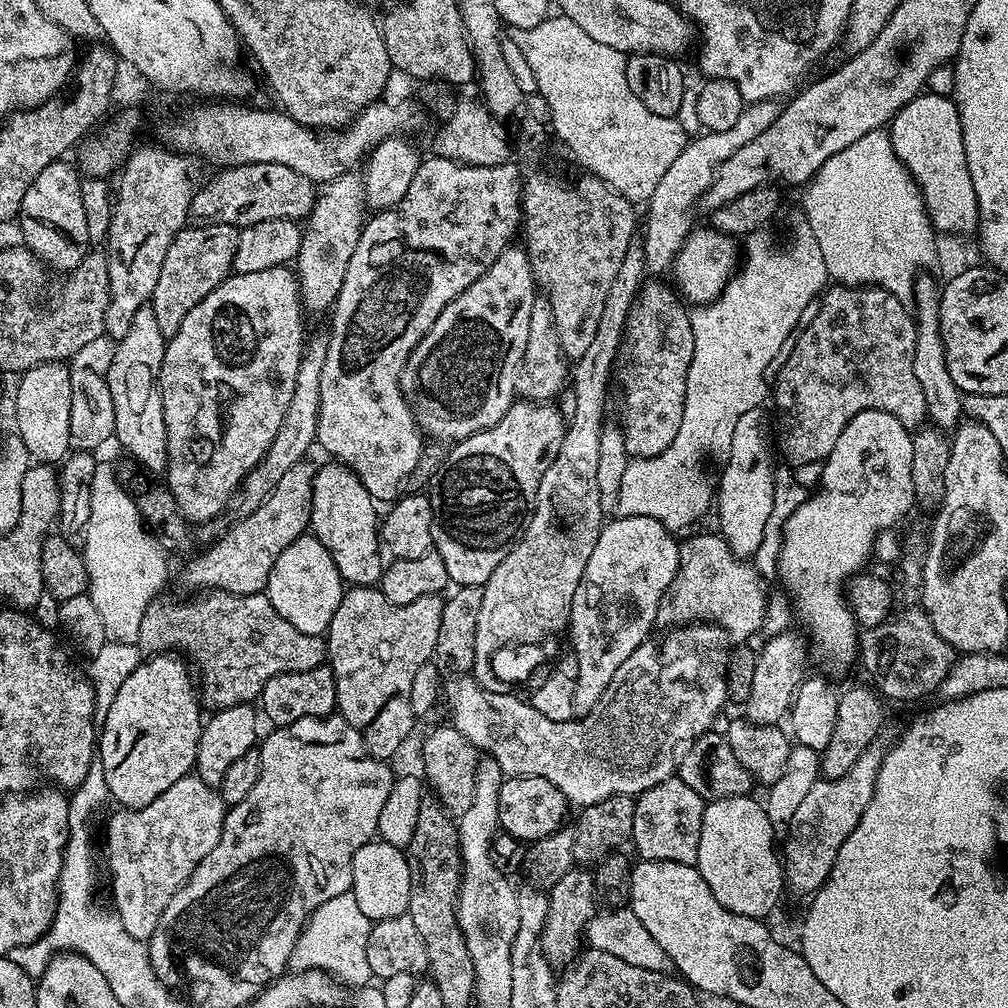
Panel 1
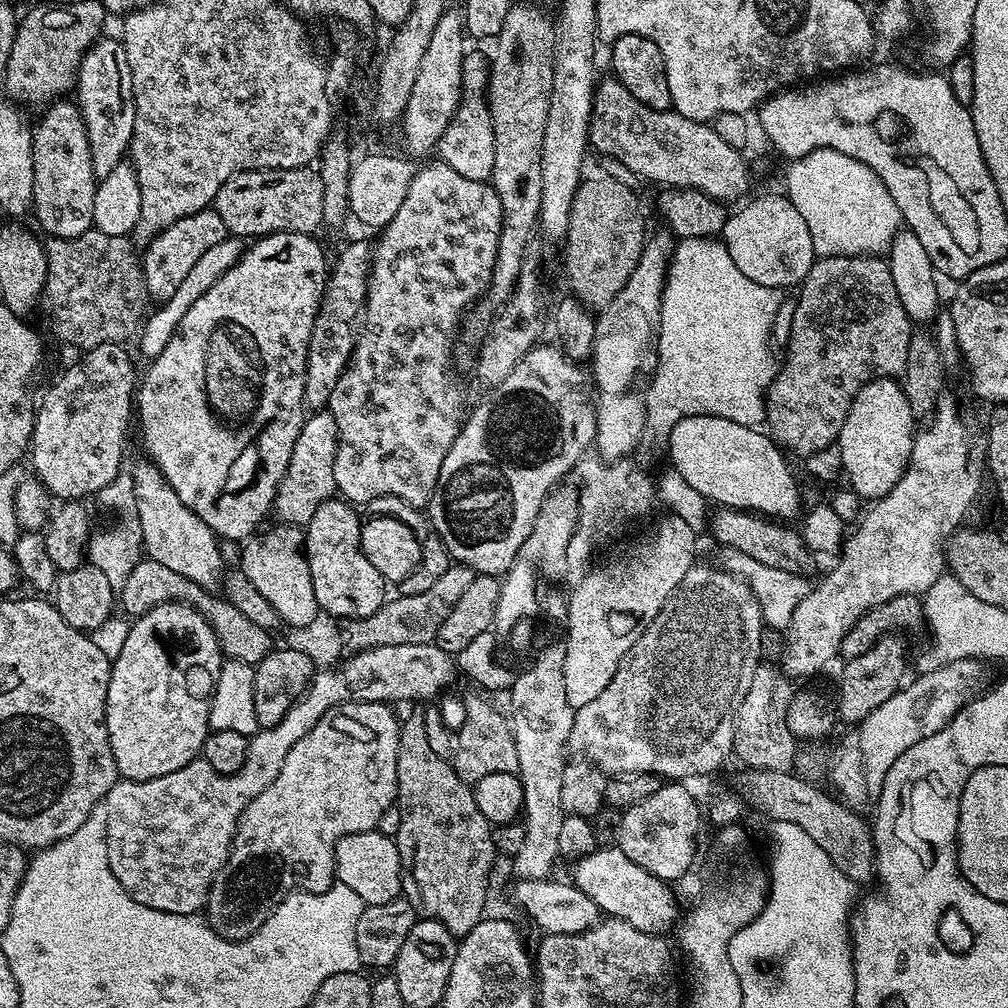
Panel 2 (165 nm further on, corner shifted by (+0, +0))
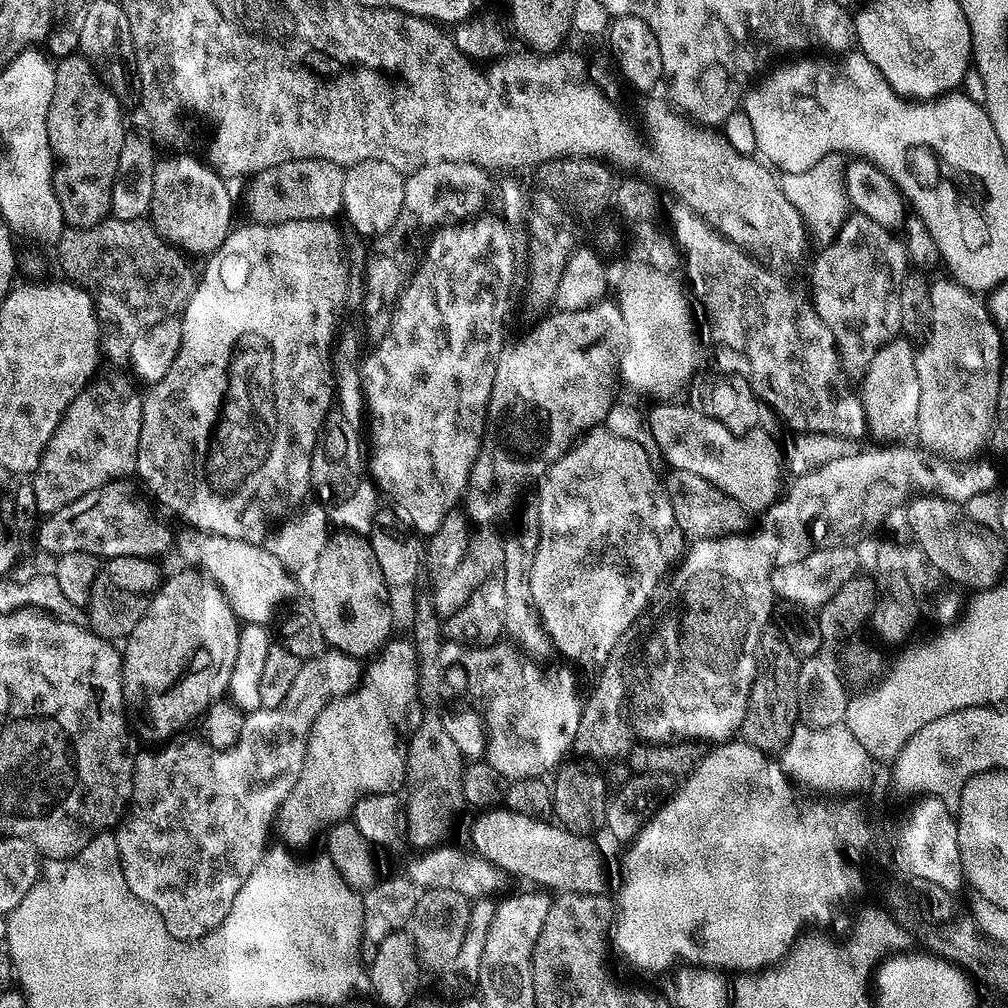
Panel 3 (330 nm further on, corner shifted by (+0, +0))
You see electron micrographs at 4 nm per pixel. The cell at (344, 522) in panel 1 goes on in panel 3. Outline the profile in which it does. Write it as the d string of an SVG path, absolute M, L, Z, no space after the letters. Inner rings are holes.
M348 532L337 533L329 539L328 545L322 550L318 562L314 566L316 572L312 576L312 608L310 614L318 622L322 634L326 638L328 648L344 652L355 658L372 658L388 643L392 632L392 608L388 605L390 589L384 583L382 574L376 565L372 553L372 545L363 535Z

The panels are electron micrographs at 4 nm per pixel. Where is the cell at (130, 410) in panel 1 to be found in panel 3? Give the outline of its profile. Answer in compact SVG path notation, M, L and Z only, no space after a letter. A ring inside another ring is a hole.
M184 530L174 540L175 551L185 560L187 567L199 570L213 580L230 602L236 619L244 624L269 623L279 604L284 604L296 592L293 573L270 554L267 546L238 542L221 536L211 536L205 532Z

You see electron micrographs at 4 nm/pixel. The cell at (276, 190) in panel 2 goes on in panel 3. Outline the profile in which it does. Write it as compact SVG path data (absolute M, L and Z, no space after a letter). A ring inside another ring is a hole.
M302 158L282 162L255 173L247 181L251 219L257 224L281 224L303 220L335 221L343 213L346 171L341 165L322 158Z

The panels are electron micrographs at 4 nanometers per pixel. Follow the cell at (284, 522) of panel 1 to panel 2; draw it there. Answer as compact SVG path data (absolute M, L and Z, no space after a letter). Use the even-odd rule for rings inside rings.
M316 410L305 419L298 442L294 442L294 454L290 454L290 466L286 466L286 474L276 491L274 516L277 521L307 526L310 518L314 518L314 510L337 495L334 458L338 454L339 441L338 422L334 422L332 412Z

